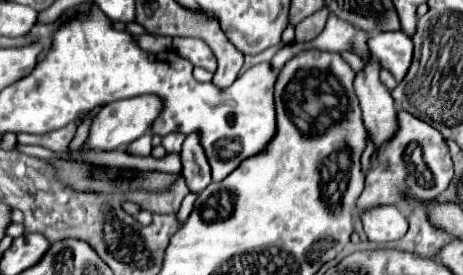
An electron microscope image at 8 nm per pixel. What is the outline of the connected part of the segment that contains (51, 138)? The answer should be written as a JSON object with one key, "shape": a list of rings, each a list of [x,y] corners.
{"shape":[[[70,123],[64,129],[56,129],[52,133],[44,133],[44,135],[30,135],[30,133],[20,133],[18,135],[18,143],[38,143],[42,147],[48,147],[52,151],[68,151],[68,143],[76,133],[76,123]]]}

